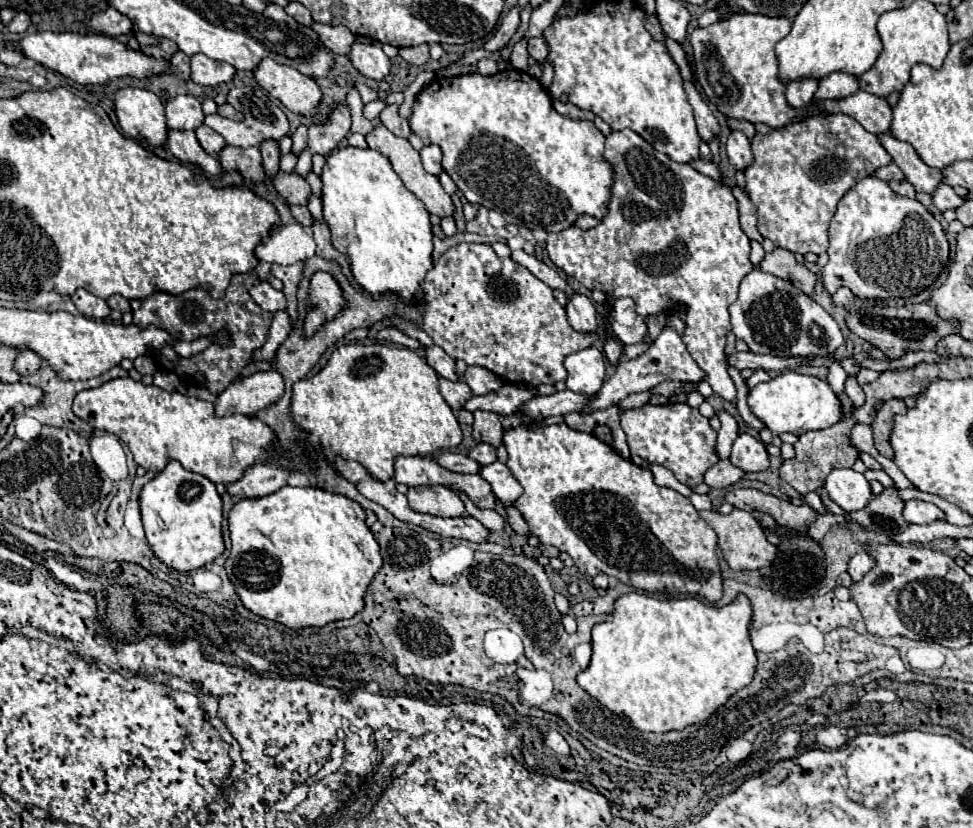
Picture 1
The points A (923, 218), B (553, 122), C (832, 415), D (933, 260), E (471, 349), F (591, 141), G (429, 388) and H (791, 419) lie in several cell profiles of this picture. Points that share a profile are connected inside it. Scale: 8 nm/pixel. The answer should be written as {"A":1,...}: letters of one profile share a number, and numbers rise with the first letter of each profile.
{"A":1,"B":2,"C":3,"D":1,"E":4,"F":2,"G":5,"H":3}

